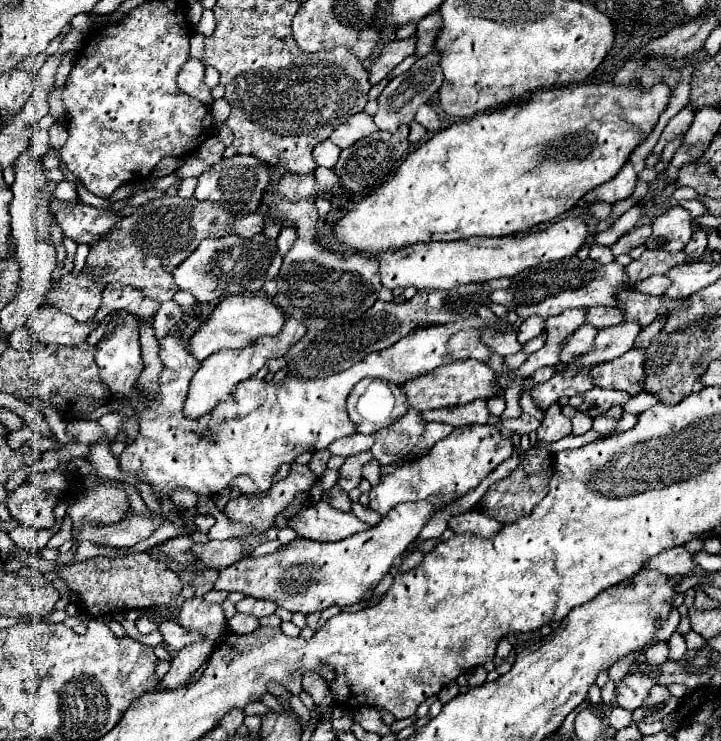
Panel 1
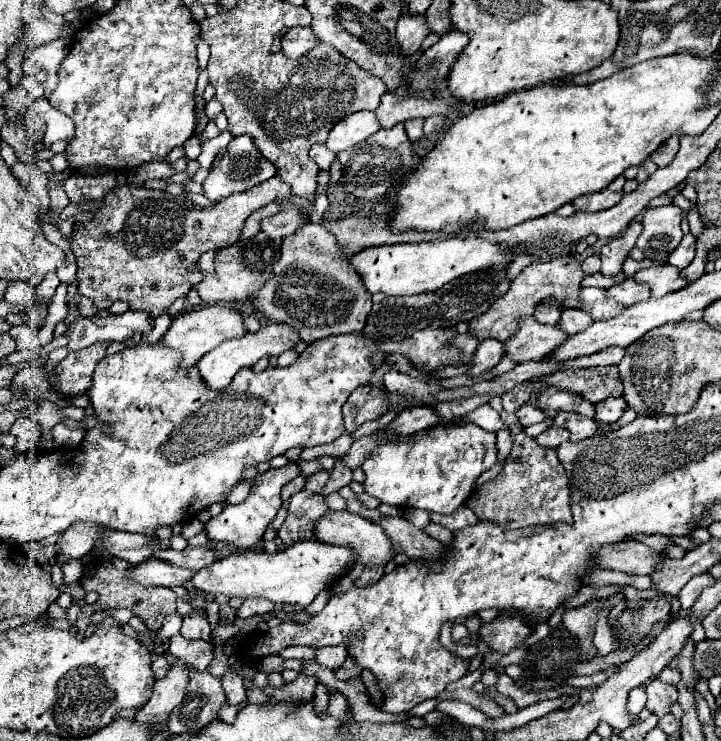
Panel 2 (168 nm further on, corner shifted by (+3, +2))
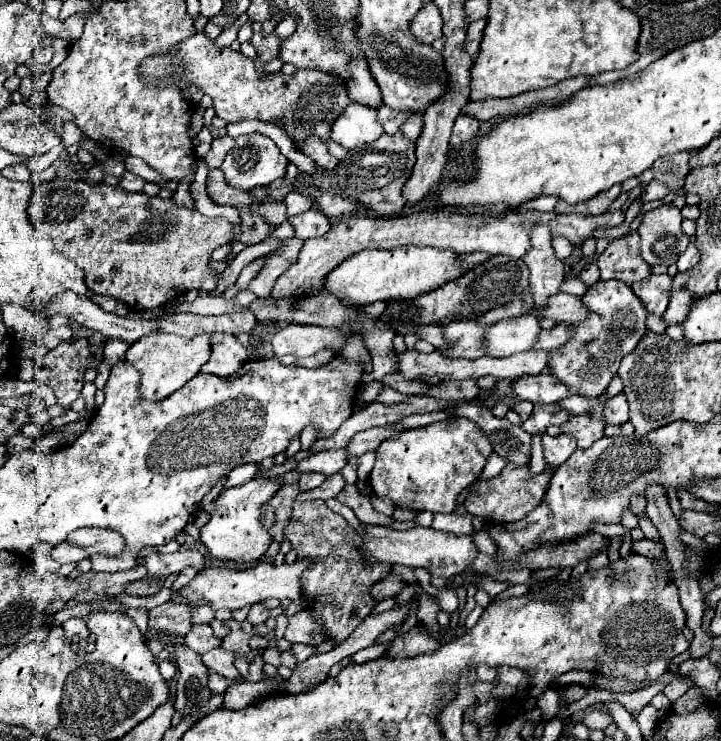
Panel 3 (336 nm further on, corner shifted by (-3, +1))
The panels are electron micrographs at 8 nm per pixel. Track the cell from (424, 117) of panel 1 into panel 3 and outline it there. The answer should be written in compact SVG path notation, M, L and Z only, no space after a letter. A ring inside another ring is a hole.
M459 115L455 119L455 125L453 125L453 133L451 133L451 145L461 145L465 141L469 141L471 137L477 135L477 129L479 129L479 121L471 119L471 117L463 117Z

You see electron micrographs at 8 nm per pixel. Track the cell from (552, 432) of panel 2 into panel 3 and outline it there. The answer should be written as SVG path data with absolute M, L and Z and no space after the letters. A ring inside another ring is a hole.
M543 435L543 453L545 453L545 461L553 467L559 467L563 461L569 459L569 455L577 449L575 437L571 435L557 435L557 437L549 437Z

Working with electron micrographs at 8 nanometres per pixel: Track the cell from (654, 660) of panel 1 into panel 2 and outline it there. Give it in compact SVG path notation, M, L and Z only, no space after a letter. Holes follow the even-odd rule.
M641 686L633 688L633 690L629 692L629 700L627 700L627 714L637 716L637 714L645 708L645 702L647 702L647 694L645 694L645 690L643 690Z

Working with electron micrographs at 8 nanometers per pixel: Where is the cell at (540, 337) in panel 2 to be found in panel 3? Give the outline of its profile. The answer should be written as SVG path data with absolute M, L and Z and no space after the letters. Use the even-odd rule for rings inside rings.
M523 315L499 321L485 333L485 345L489 357L509 357L513 353L529 351L535 347L541 333L539 319L535 315Z

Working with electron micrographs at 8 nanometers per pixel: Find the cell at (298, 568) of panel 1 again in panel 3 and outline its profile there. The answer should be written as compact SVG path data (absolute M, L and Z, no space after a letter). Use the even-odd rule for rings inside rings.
M297 559L295 563L283 563L283 565L273 565L267 561L261 561L257 567L251 569L227 569L227 567L207 567L197 573L197 577L181 589L181 595L191 603L191 605L211 605L213 609L241 609L245 605L255 605L265 599L301 599L303 589L301 589L301 575L313 565L313 561L307 559Z

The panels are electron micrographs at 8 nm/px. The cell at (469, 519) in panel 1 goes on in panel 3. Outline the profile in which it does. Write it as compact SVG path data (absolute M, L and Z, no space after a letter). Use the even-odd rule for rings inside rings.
M451 513L451 515L435 515L433 517L433 529L439 529L439 531L447 531L447 533L453 533L453 535L473 535L473 515L471 513L465 513L465 515L459 515L459 513Z

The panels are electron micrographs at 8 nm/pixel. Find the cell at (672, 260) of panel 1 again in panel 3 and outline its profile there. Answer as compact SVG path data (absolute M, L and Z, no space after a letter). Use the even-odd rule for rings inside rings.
M571 277L571 279L563 281L561 291L563 293L571 293L571 295L585 295L589 291L589 285L585 285L579 277Z

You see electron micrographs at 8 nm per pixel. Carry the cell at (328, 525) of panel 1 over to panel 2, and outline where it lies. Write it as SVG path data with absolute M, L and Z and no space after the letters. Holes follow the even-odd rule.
M347 510L343 512L327 512L319 522L317 522L317 538L321 542L327 542L327 544L335 544L335 546L345 546L345 548L353 548L355 552L355 564L361 568L359 572L353 570L349 574L345 574L333 588L333 592L345 592L345 590L351 590L351 588L363 588L363 586L371 586L375 584L381 576L383 576L383 570L387 566L387 562L393 560L393 542L389 540L389 536L385 534L385 530L371 522L371 520L365 520L357 514L351 514Z

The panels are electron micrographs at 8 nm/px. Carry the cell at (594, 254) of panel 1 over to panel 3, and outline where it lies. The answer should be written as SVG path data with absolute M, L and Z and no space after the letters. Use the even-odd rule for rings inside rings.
M589 263L589 265L585 265L585 269L581 271L581 275L579 275L587 285L593 285L593 283L597 283L599 281L599 267L597 267L597 263Z

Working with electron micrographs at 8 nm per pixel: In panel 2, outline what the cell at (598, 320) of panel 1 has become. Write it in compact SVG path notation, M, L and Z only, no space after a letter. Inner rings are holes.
M565 308L561 314L561 320L557 322L557 326L569 334L577 334L585 330L589 324L591 324L591 318L583 310L575 310L575 308Z

